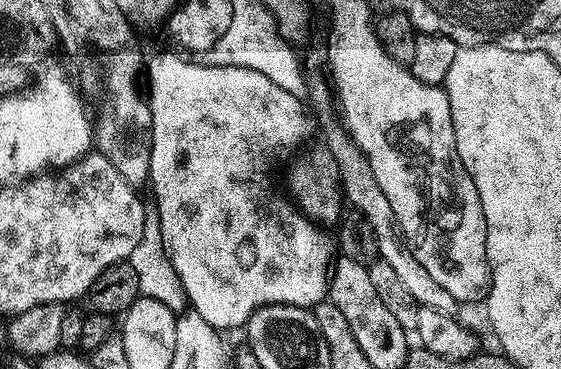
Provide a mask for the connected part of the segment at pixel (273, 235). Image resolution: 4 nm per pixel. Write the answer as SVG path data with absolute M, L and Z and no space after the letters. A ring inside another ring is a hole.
M161 53L147 65L147 100L151 107L153 120L153 143L151 145L151 167L148 184L153 185L155 204L159 211L161 230L165 250L179 275L181 285L185 288L185 296L192 312L203 315L207 323L218 331L225 329L240 330L250 315L260 305L298 305L304 309L312 309L326 300L329 292L331 262L335 257L335 241L329 237L320 224L314 223L300 208L288 205L281 197L273 194L273 168L280 161L285 161L309 137L309 113L305 110L305 101L291 95L291 91L283 91L279 83L271 83L267 75L259 75L259 71L251 71L247 67L219 67L193 61L184 61L173 53Z

